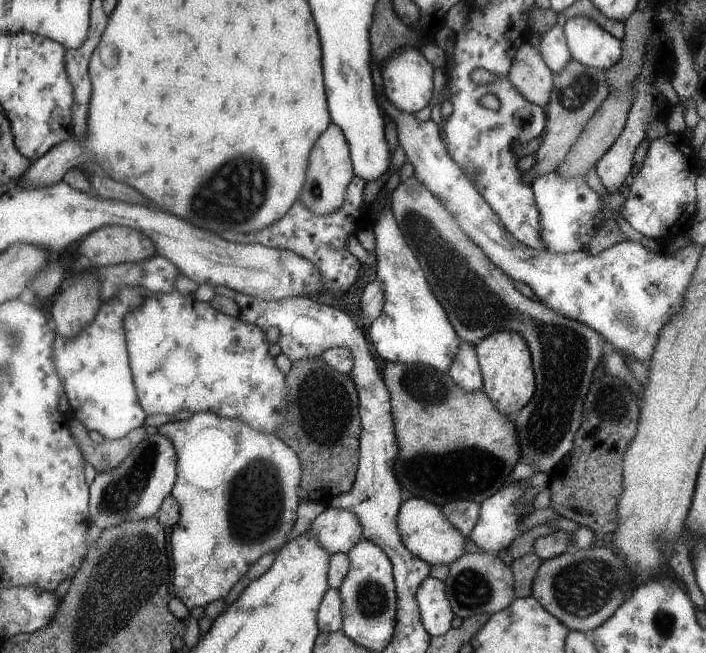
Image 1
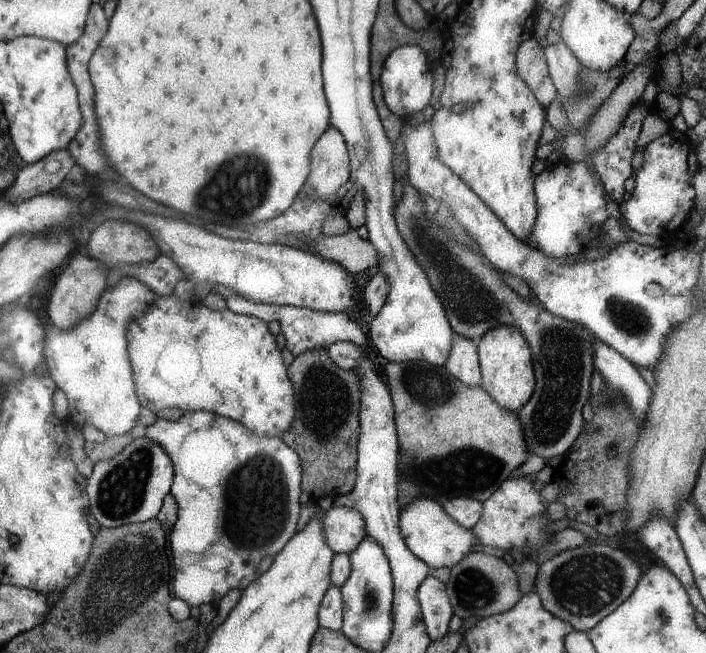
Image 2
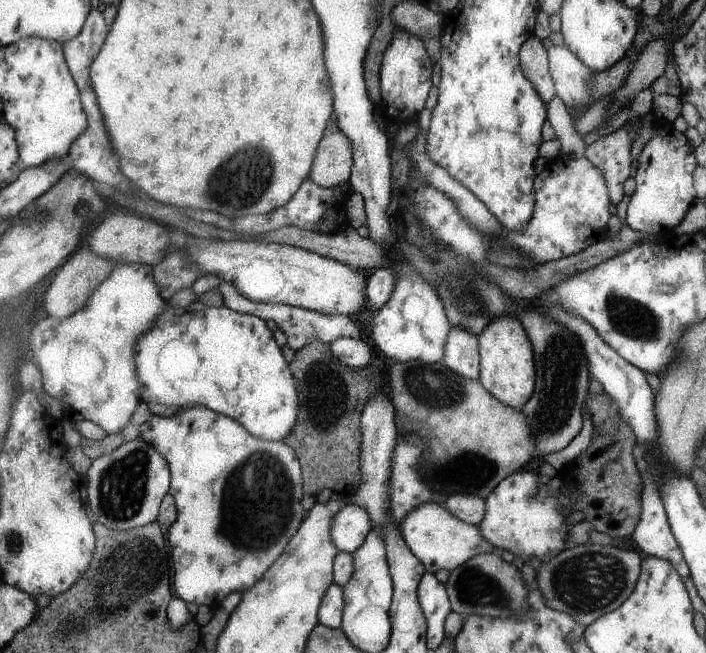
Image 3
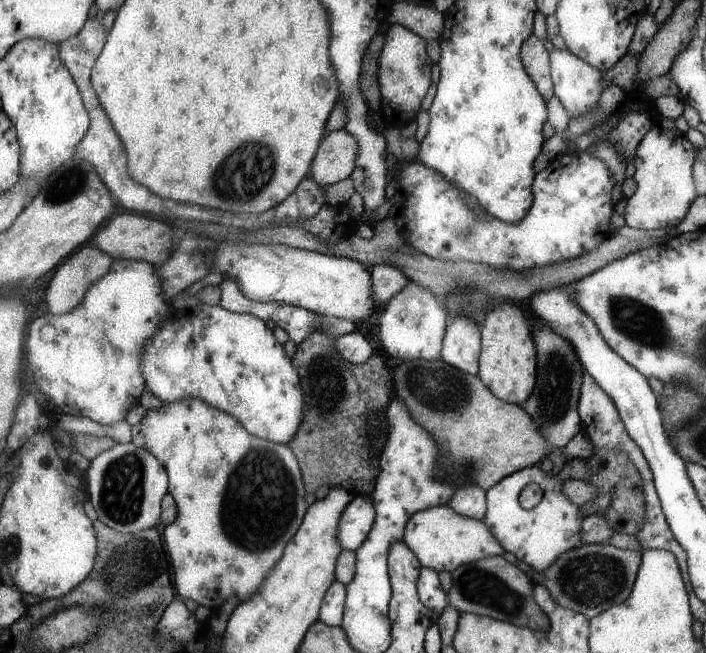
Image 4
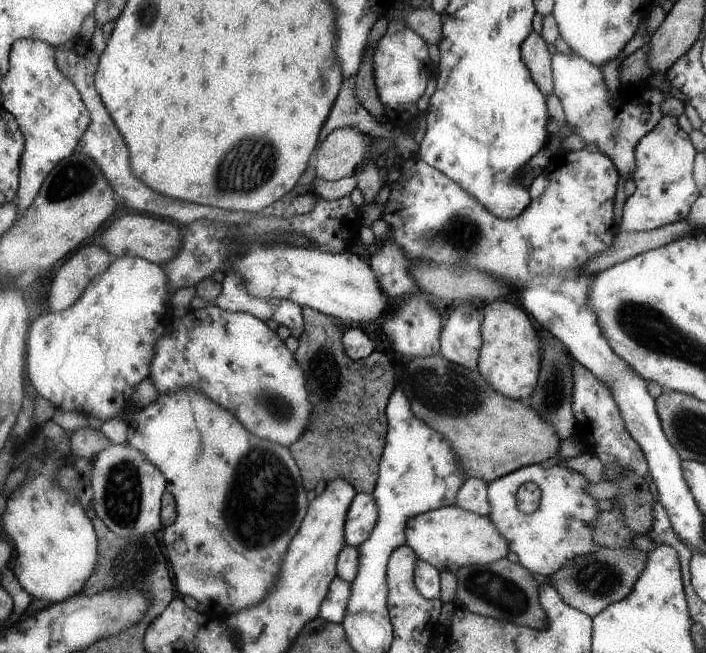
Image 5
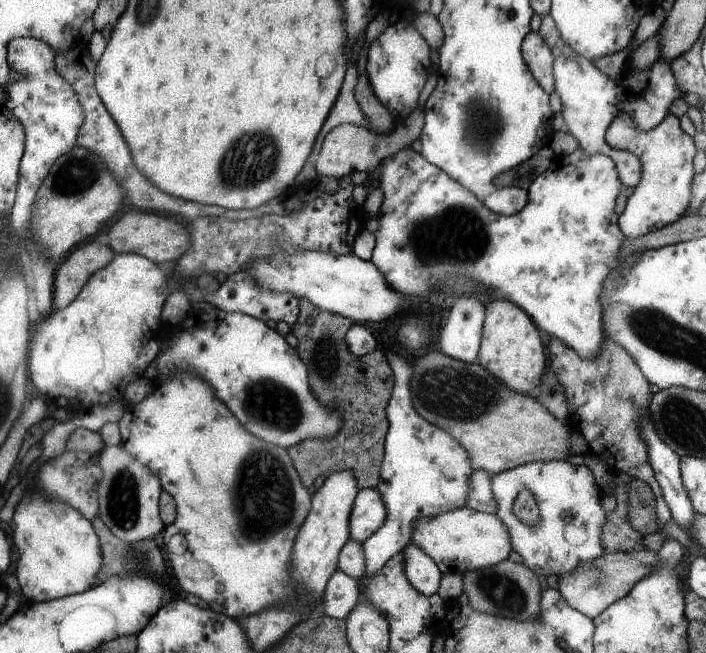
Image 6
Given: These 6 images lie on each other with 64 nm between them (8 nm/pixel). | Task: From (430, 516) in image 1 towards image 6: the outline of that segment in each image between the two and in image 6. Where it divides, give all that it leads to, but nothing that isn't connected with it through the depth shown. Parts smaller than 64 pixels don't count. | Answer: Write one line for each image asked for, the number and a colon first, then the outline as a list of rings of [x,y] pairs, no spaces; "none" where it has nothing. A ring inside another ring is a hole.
2: [[[415,498],[411,504],[401,508],[399,514],[399,528],[403,542],[407,548],[417,556],[421,562],[429,566],[429,572],[435,568],[453,568],[457,562],[461,562],[465,556],[471,554],[471,548],[477,544],[475,532],[471,528],[459,526],[439,502],[429,498]]]
3: [[[439,502],[421,504],[413,508],[407,516],[401,516],[399,530],[401,530],[401,538],[405,538],[405,544],[411,548],[411,554],[419,558],[419,562],[425,566],[425,572],[431,572],[431,574],[435,574],[437,570],[451,572],[459,564],[471,560],[473,556],[489,554],[493,550],[493,544],[489,544],[481,536],[479,526],[457,520],[457,516],[453,516]]]
4: [[[429,506],[409,516],[403,528],[403,544],[417,558],[421,568],[431,568],[439,572],[453,572],[457,566],[475,562],[487,556],[503,556],[503,548],[491,538],[489,530],[483,526],[483,520],[471,520],[455,514],[447,506]]]
5: [[[443,506],[437,510],[429,510],[417,514],[407,520],[405,526],[405,546],[415,554],[419,562],[431,564],[437,572],[451,572],[459,570],[461,566],[475,566],[475,564],[489,564],[499,558],[507,558],[509,550],[495,526],[491,526],[487,516],[469,514],[457,506]]]
6: [[[467,506],[437,514],[433,518],[419,518],[417,522],[413,522],[413,534],[409,544],[419,546],[421,552],[425,552],[441,568],[441,574],[451,572],[461,578],[465,572],[471,570],[497,566],[499,562],[507,560],[509,552],[513,550],[509,532],[495,514],[481,514]]]

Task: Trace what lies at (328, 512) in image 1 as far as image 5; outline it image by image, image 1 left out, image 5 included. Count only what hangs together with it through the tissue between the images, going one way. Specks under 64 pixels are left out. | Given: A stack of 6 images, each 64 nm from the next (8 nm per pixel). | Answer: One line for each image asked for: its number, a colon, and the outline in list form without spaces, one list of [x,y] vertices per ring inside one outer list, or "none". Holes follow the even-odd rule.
2: [[[331,506],[321,520],[325,542],[335,554],[351,554],[367,536],[365,520],[359,514],[359,510]]]
3: [[[345,504],[331,518],[331,540],[339,552],[353,554],[371,532],[371,520],[365,508],[357,504]]]
4: [[[353,496],[353,500],[339,514],[335,538],[341,550],[355,552],[367,538],[375,522],[375,508],[369,496]]]
5: [[[355,494],[343,520],[343,544],[359,548],[377,522],[377,506],[373,494]]]

